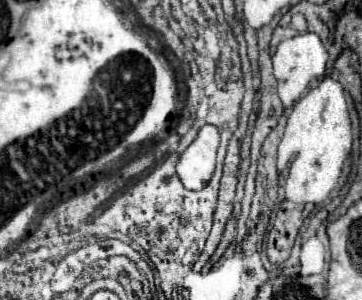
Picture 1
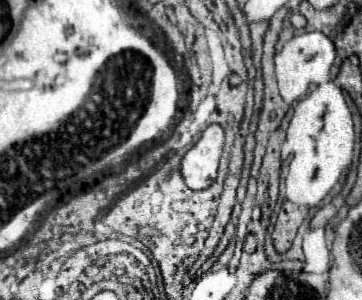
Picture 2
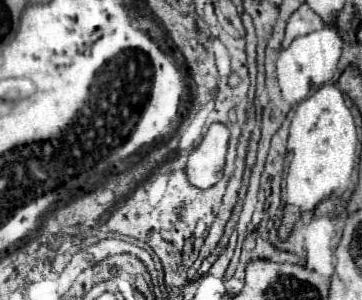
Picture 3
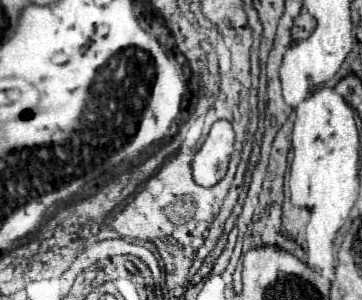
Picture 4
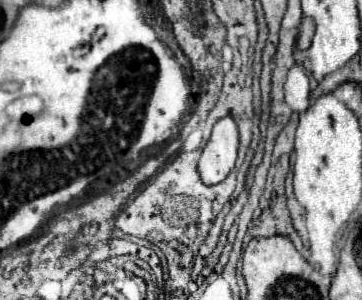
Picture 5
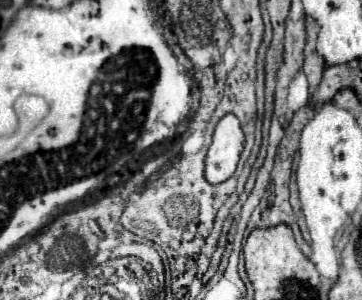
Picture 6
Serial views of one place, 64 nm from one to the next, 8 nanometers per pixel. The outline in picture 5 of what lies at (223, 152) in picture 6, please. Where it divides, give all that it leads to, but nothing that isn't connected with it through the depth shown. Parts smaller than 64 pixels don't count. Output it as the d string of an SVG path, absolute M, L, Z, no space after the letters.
M222 118L214 124L212 136L202 150L198 162L198 176L204 184L212 186L222 182L236 164L238 128L232 118Z

